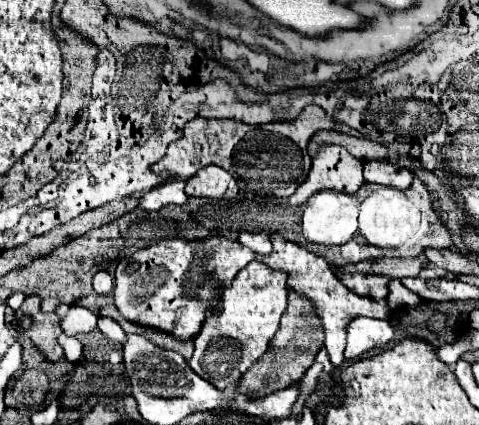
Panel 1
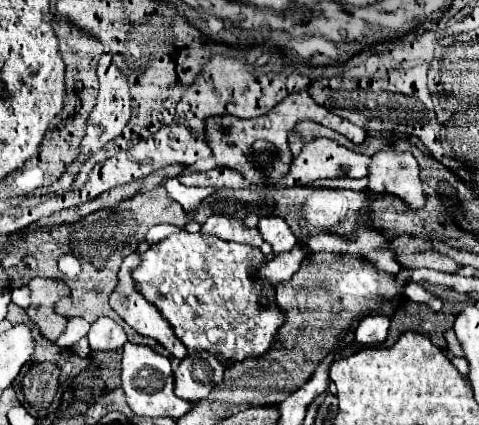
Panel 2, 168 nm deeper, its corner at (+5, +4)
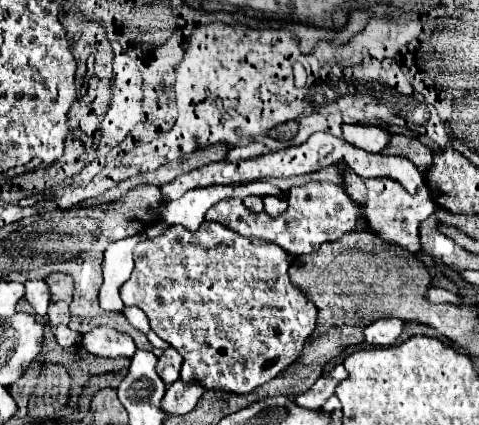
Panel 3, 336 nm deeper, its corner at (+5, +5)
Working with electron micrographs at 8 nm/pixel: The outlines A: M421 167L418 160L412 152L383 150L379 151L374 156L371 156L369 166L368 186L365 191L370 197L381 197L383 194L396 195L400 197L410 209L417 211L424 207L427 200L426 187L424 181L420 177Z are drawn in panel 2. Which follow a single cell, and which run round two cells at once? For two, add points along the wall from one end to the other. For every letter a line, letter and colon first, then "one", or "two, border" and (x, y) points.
A: one

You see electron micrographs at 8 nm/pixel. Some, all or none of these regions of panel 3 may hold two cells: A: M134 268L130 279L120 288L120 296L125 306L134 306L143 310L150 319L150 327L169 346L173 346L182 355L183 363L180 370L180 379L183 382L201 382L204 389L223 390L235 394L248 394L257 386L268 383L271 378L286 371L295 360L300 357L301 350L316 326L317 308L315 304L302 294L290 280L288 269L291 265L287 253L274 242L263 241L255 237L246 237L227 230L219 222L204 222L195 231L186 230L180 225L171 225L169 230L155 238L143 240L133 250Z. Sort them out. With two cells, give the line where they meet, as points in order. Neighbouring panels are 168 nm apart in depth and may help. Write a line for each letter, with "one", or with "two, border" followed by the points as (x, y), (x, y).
A: one

